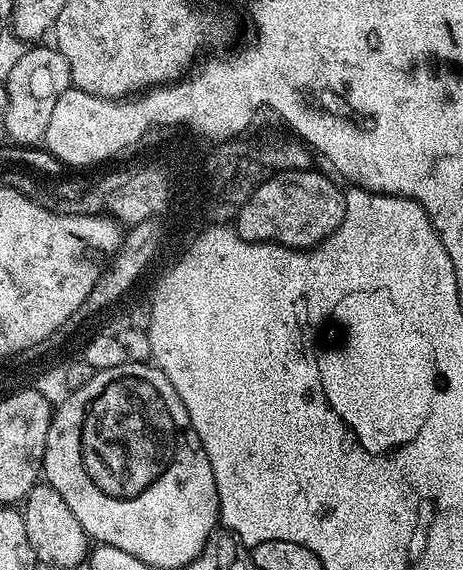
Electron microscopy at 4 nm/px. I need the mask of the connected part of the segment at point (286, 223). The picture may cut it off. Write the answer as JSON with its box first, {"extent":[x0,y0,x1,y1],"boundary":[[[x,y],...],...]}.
{"extent":[236,168,344,249],"boundary":[[[317,168],[286,169],[275,172],[260,182],[251,197],[240,209],[236,218],[236,228],[245,241],[271,241],[273,245],[283,245],[289,249],[311,249],[325,237],[331,237],[340,227],[344,217],[344,193],[338,190],[339,182],[333,176],[325,177],[317,173]]]}

